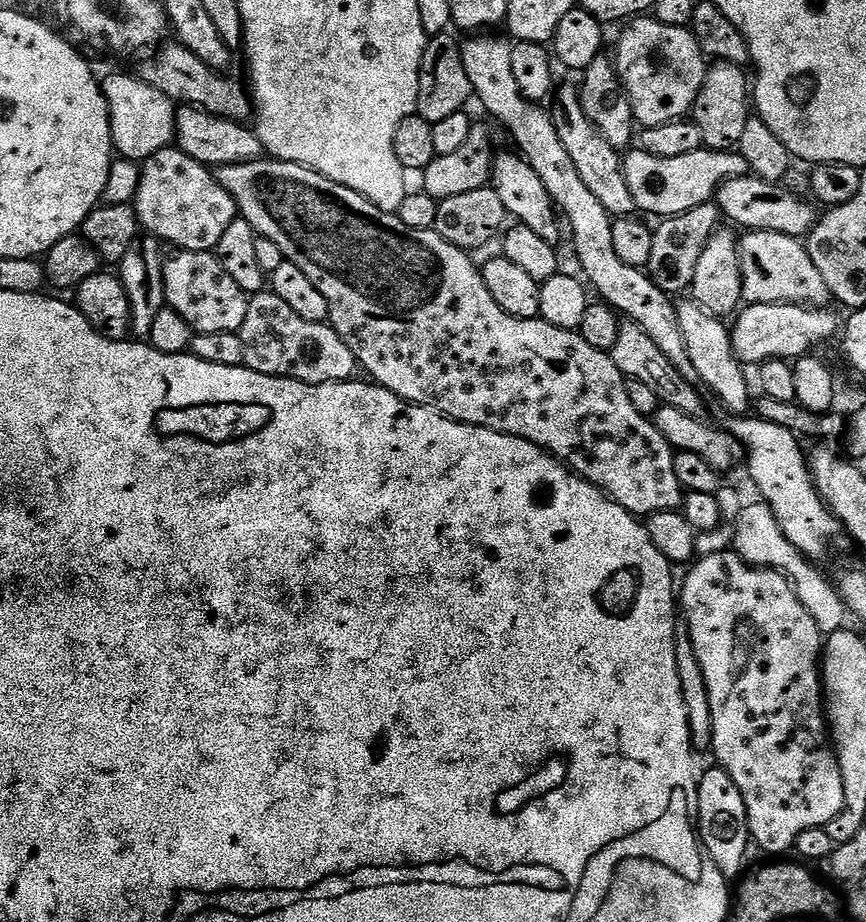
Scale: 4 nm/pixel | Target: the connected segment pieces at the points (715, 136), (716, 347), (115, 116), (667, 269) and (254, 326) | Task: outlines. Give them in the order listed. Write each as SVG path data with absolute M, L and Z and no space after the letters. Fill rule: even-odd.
M725 60L715 61L705 71L702 90L690 113L690 119L702 130L705 148L732 150L739 145L742 130L750 119L750 76L744 71L741 65Z
M684 299L676 304L676 313L678 322L682 326L682 338L686 338L686 350L690 354L690 362L694 362L694 370L698 370L700 375L700 384L705 389L710 388L713 394L728 407L729 413L747 413L750 408L748 380L744 377L745 369L736 359L732 349L732 334L729 325L721 317L712 316L695 300Z
M116 72L103 77L102 87L108 103L113 149L125 160L143 162L176 139L177 105L162 90L150 86L139 75Z
M715 203L694 206L694 210L686 210L677 216L669 216L655 225L650 246L650 262L646 269L648 277L663 292L677 294L687 293L694 282L694 270L698 270L698 258L702 258L702 250L706 250L706 242L721 227L722 213Z
M271 290L255 293L246 306L246 322L239 330L246 350L243 367L258 374L297 380L303 384L342 384L353 379L358 365L350 346L332 329L331 323L306 322L294 314Z

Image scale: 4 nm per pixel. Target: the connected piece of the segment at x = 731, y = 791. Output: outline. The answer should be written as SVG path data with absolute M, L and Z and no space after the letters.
M712 766L705 776L703 773L699 777L694 816L698 821L700 843L712 865L726 878L739 877L745 871L744 859L750 849L748 815L746 802L742 802L742 790L734 786L734 778L730 778L724 768Z

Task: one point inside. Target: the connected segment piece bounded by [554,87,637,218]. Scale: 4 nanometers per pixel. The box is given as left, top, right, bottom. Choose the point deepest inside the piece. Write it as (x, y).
(599, 165)

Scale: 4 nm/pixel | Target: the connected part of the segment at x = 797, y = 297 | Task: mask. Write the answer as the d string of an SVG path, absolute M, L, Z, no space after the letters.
M748 230L739 237L739 242L743 299L748 304L802 304L823 308L833 303L826 281L822 278L822 274L818 274L818 266L814 266L807 247L797 237L777 232Z

